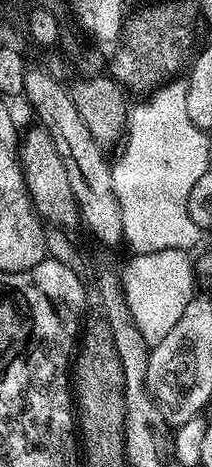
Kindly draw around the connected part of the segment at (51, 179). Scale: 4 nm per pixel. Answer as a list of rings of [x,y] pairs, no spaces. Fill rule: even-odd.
[[[34,124],[25,134],[23,131],[18,142],[18,153],[20,171],[24,174],[28,195],[36,213],[49,227],[60,232],[72,232],[75,226],[79,227],[80,209],[74,200],[74,188],[70,188],[70,176],[66,176],[66,164],[62,164],[62,156],[58,156],[58,148],[54,148],[50,132],[44,130],[40,124]]]

